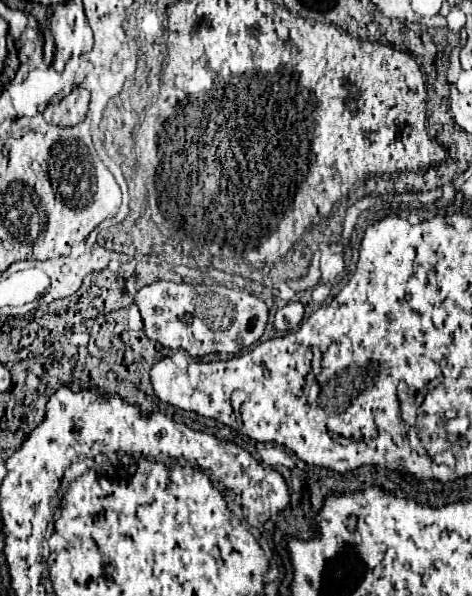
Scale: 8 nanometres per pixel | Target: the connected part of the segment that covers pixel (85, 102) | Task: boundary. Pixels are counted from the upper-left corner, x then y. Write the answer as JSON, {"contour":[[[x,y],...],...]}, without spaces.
{"contour":[[[77,89],[73,95],[63,97],[51,111],[43,111],[43,119],[47,123],[59,125],[59,127],[71,127],[85,119],[87,107],[89,107],[89,91]]]}

